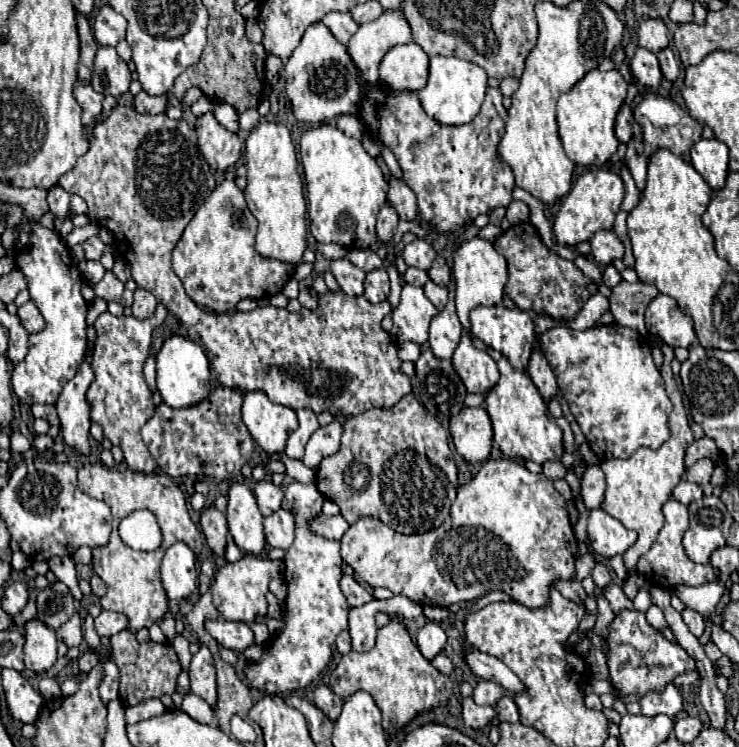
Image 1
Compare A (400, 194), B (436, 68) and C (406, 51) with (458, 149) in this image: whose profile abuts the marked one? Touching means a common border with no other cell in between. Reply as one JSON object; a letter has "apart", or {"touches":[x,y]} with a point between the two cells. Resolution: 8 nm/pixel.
{"A":{"touches":[414,194]},"B":{"touches":[449,124]},"C":{"touches":[401,91]}}

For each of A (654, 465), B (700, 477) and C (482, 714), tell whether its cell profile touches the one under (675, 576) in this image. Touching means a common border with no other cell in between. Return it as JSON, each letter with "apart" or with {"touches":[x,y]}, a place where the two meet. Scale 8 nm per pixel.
{"A":{"touches":[658,533]},"B":"apart","C":"apart"}

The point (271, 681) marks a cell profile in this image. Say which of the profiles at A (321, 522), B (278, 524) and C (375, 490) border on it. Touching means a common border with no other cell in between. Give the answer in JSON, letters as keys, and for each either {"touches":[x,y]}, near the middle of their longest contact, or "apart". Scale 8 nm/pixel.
{"A":{"touches":[318,533]},"B":{"touches":[294,524]},"C":{"touches":[320,491]}}

